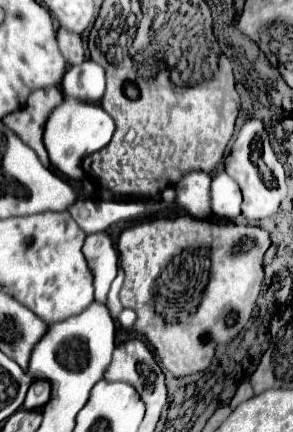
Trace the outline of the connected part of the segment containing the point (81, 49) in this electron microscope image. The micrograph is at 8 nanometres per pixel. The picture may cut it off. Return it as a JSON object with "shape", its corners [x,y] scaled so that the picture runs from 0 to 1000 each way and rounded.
{"shape":[[[195,74],[195,93],[201,93],[201,111],[229,139],[229,148],[276,148],[290,139],[290,120],[297,120],[297,106],[290,97],[276,93],[276,83],[256,83],[256,79],[235,79],[235,74]]]}

